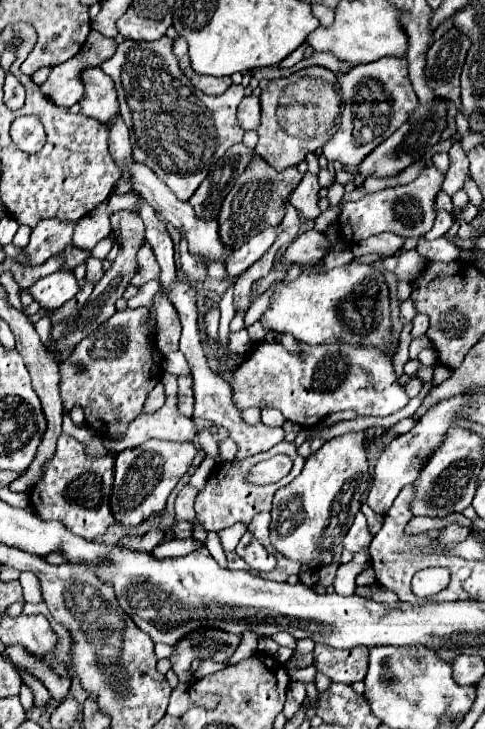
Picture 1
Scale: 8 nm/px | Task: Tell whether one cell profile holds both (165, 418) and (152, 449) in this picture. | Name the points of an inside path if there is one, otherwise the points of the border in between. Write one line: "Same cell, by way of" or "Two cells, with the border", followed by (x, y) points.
Two cells, with the border (115, 455), (123, 450), (142, 446), (147, 440), (152, 439), (193, 443)

